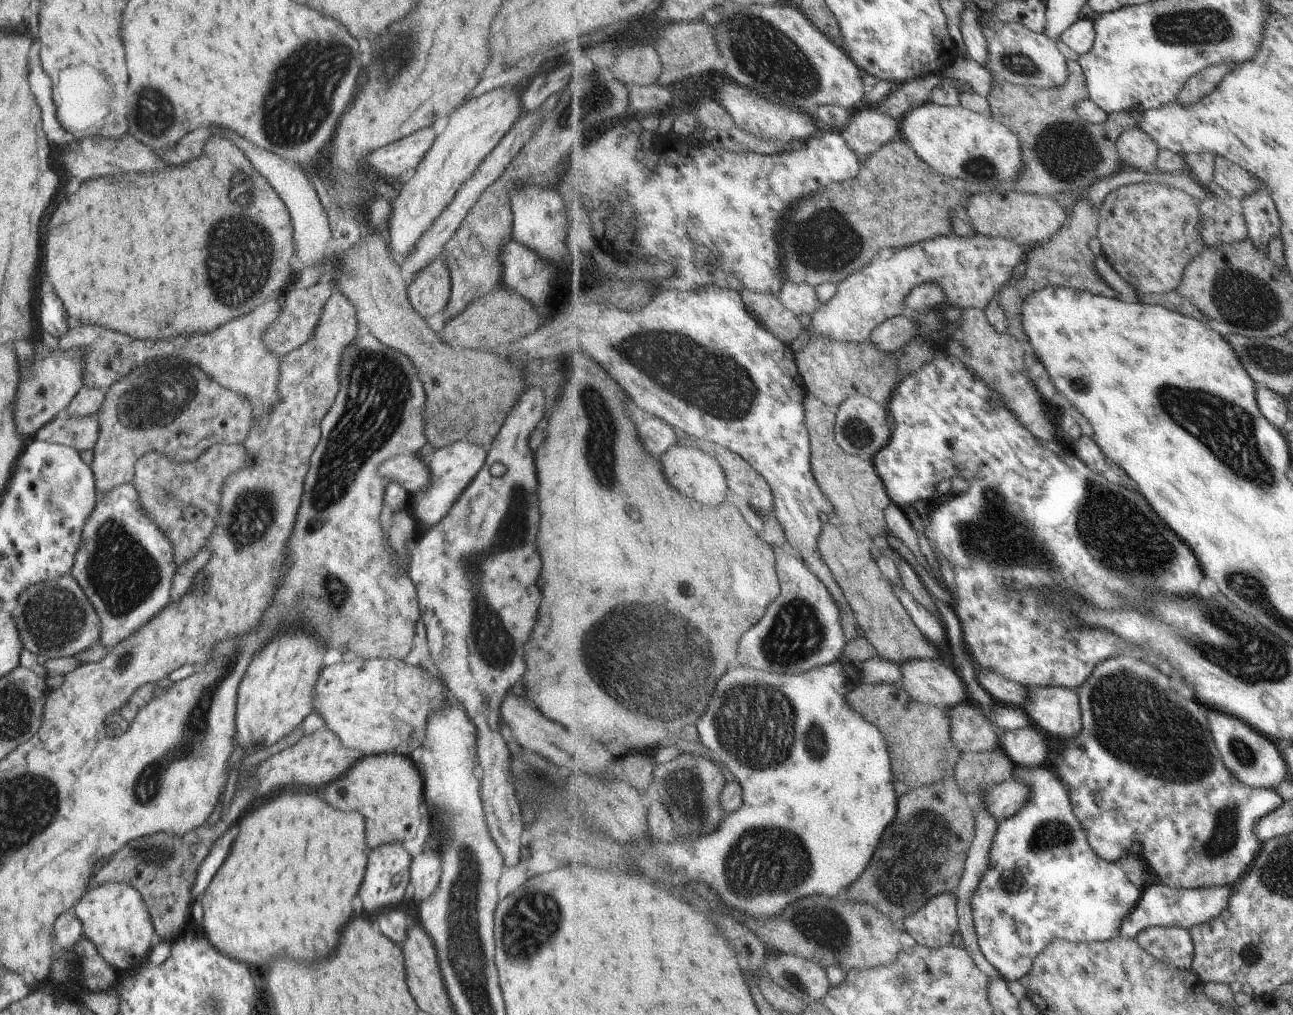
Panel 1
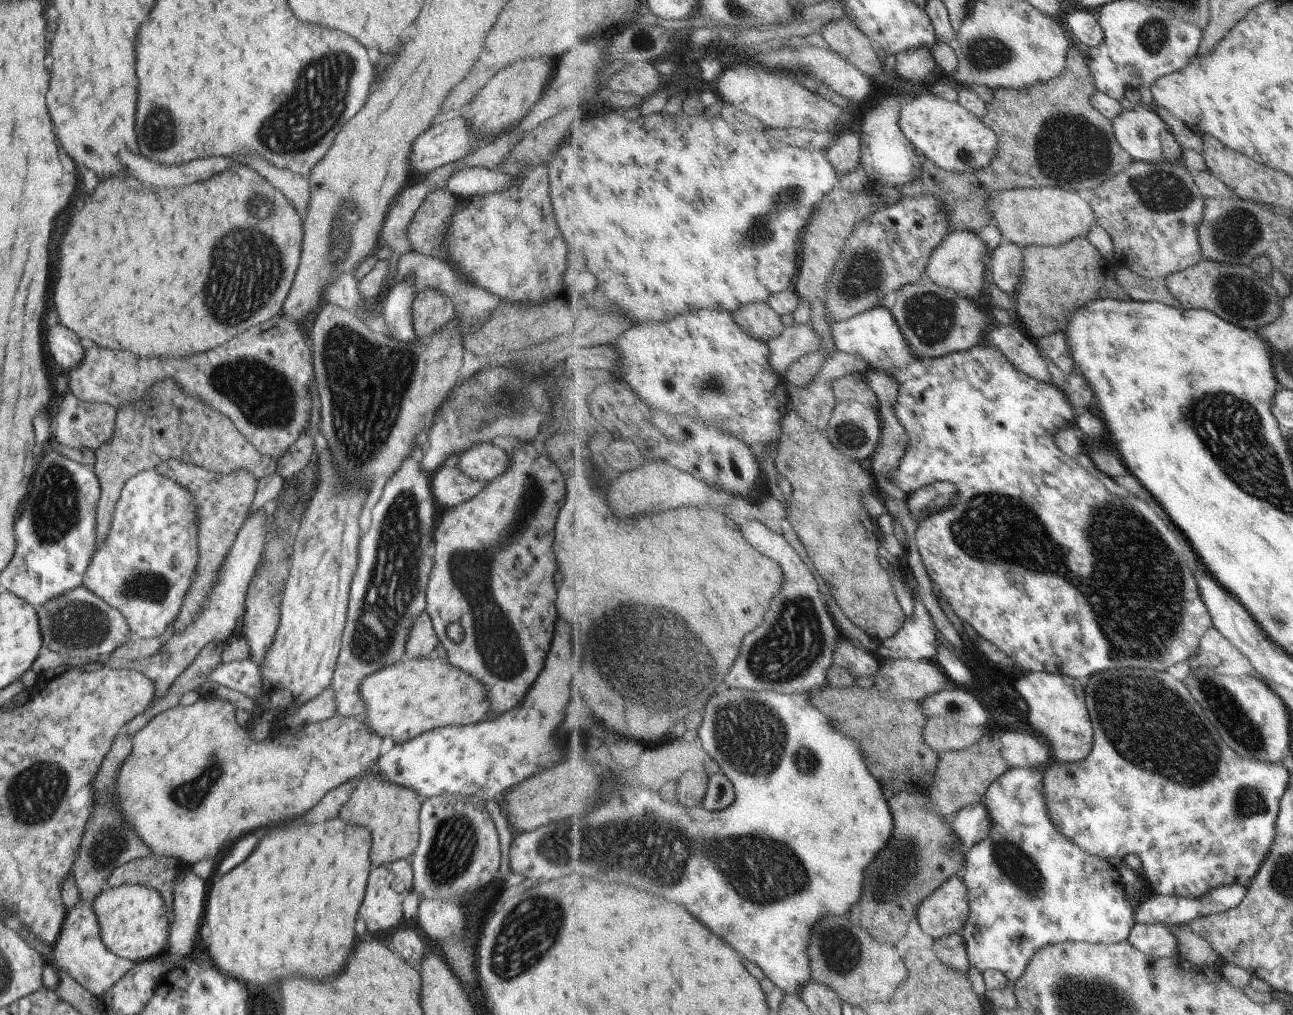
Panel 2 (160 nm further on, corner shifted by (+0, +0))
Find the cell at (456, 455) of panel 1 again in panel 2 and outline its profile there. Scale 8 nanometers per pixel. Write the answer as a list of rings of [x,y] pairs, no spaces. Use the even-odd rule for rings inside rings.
[[[481,443],[458,454],[456,466],[466,477],[490,482],[502,475],[509,466],[510,458],[499,447]]]

